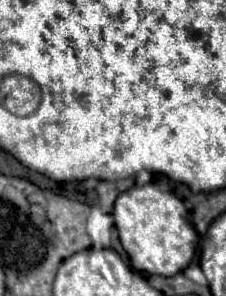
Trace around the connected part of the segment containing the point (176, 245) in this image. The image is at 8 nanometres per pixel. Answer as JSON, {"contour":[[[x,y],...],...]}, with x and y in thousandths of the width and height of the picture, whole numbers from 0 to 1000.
{"contour":[[[690,625],[584,632],[522,659],[496,733],[531,794],[531,821],[602,916],[761,936],[841,895],[876,794],[841,747],[832,706],[770,652],[717,645]]]}

